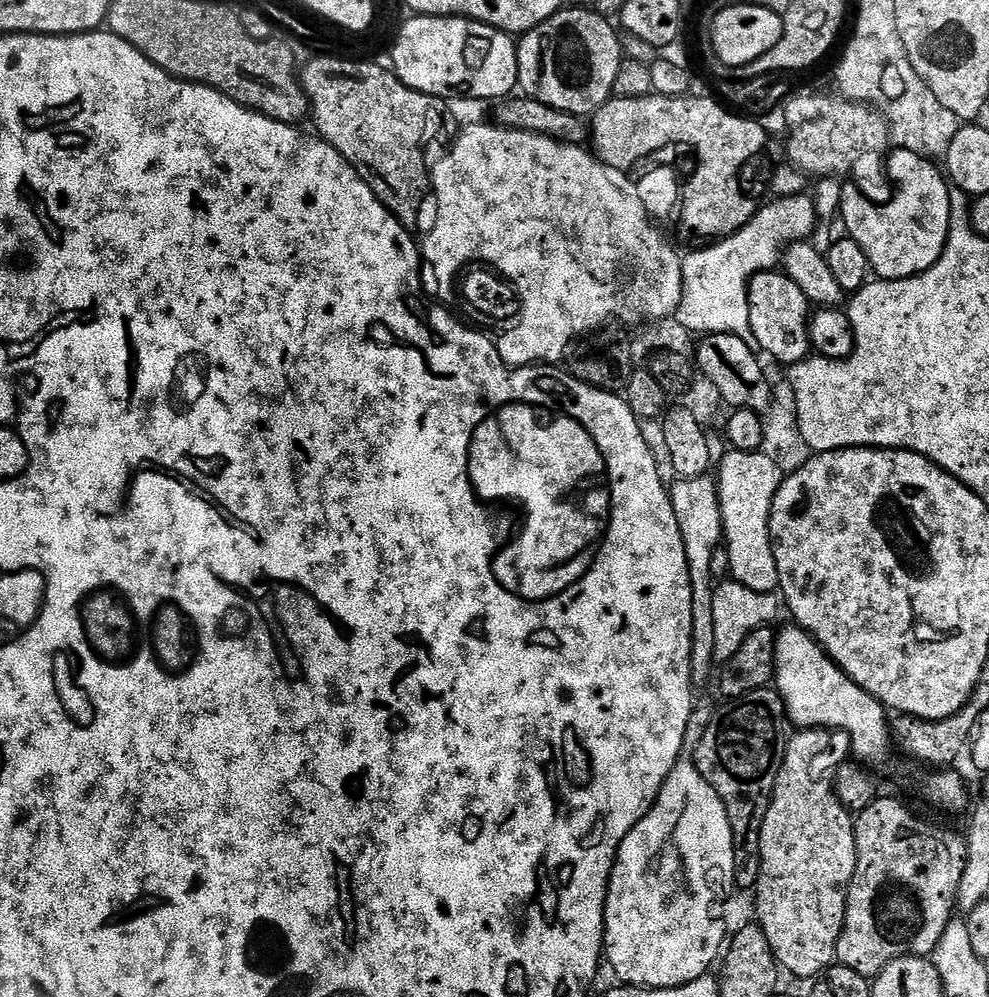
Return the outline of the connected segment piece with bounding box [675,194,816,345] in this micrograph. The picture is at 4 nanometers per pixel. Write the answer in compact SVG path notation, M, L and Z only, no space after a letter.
M808 194L799 196L782 196L773 199L773 204L768 204L765 208L761 207L750 218L750 222L746 222L746 226L742 226L733 236L725 236L717 239L715 242L709 243L707 246L700 246L697 252L692 252L689 256L685 255L682 259L682 278L684 279L684 289L682 290L682 302L678 306L675 317L680 320L682 326L689 329L692 334L707 334L713 336L714 334L734 334L738 338L742 338L742 342L750 345L755 345L756 339L750 330L750 310L748 309L748 284L758 275L759 272L771 272L781 263L782 253L788 245L796 241L807 241L810 234L816 228L816 208L812 205L812 200Z

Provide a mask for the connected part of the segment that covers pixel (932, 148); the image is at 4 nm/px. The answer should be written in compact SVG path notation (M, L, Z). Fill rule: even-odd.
M914 74L906 80L906 92L899 98L887 105L886 119L888 121L888 135L891 143L898 148L905 148L914 154L924 157L925 160L940 162L947 157L950 150L950 142L954 142L954 134L962 126L958 114L946 110L938 98L926 87L923 80Z

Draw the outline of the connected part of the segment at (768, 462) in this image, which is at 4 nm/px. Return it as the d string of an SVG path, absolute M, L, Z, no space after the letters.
M728 450L718 462L720 476L720 509L724 523L723 543L728 544L728 568L732 571L731 579L749 590L775 593L779 589L778 566L774 562L774 550L770 542L770 510L774 502L774 494L778 494L782 473L774 466L771 458L763 450L754 452L737 452Z

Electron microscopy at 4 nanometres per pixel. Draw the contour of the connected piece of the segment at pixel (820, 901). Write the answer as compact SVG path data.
M831 728L797 731L784 749L784 761L778 770L772 801L762 822L760 873L754 889L755 919L766 934L766 942L770 942L777 965L808 980L833 967L838 938L844 929L848 887L856 869L854 816L838 802L838 794L834 794L836 771L846 763L851 751L852 739L844 732L833 732Z

